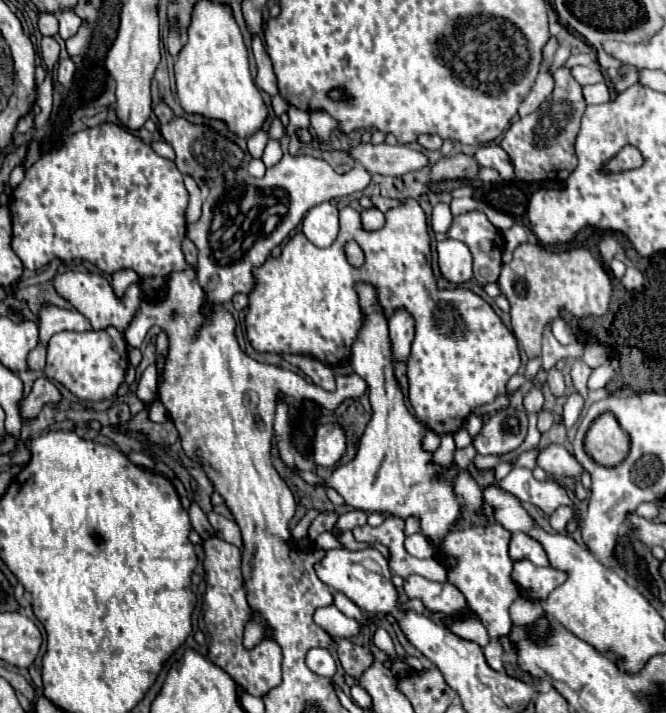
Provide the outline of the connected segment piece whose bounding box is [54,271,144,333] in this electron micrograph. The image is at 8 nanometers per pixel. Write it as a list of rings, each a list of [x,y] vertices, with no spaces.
[[[68,271],[68,273],[62,273],[62,275],[56,275],[54,277],[54,287],[56,291],[68,299],[92,325],[92,329],[106,329],[106,327],[116,327],[120,333],[126,333],[126,329],[130,327],[134,315],[138,313],[140,305],[142,305],[142,285],[140,283],[132,283],[126,293],[122,297],[118,297],[114,293],[114,287],[112,283],[98,275],[98,273],[74,273],[74,271]]]

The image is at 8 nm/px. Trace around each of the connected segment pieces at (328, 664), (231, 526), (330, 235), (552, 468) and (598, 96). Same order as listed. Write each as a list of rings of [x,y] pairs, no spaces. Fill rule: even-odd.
[[[314,647],[314,649],[308,651],[308,655],[306,655],[306,665],[308,665],[314,673],[318,673],[318,675],[322,675],[322,677],[332,677],[334,671],[336,671],[334,657],[330,655],[328,649],[322,649],[322,647]]]
[[[211,511],[207,518],[214,529],[215,535],[238,546],[240,549],[243,548],[241,531],[234,520],[229,520],[214,511]]]
[[[320,203],[312,207],[302,221],[304,235],[318,247],[328,247],[338,235],[338,209],[332,203]]]
[[[548,445],[546,449],[542,449],[542,453],[538,455],[538,465],[546,473],[558,477],[580,479],[584,473],[582,463],[578,463],[578,459],[574,459],[574,455],[566,451],[562,445]]]
[[[594,83],[594,85],[586,85],[584,87],[584,99],[588,105],[598,105],[598,103],[606,103],[610,99],[608,93],[608,85],[606,83]]]

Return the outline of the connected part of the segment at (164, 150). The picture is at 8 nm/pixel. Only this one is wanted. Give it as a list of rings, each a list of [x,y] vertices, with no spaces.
[[[156,139],[156,141],[152,141],[150,145],[152,145],[152,149],[154,149],[154,151],[156,151],[160,157],[174,159],[174,151],[172,151],[172,147],[170,147],[166,141],[162,141],[162,139]]]

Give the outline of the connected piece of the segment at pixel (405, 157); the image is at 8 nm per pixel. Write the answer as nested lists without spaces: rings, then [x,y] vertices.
[[[362,143],[350,149],[352,157],[366,167],[370,173],[380,175],[406,175],[410,171],[420,171],[428,165],[424,151],[414,151],[408,145],[372,145]]]

